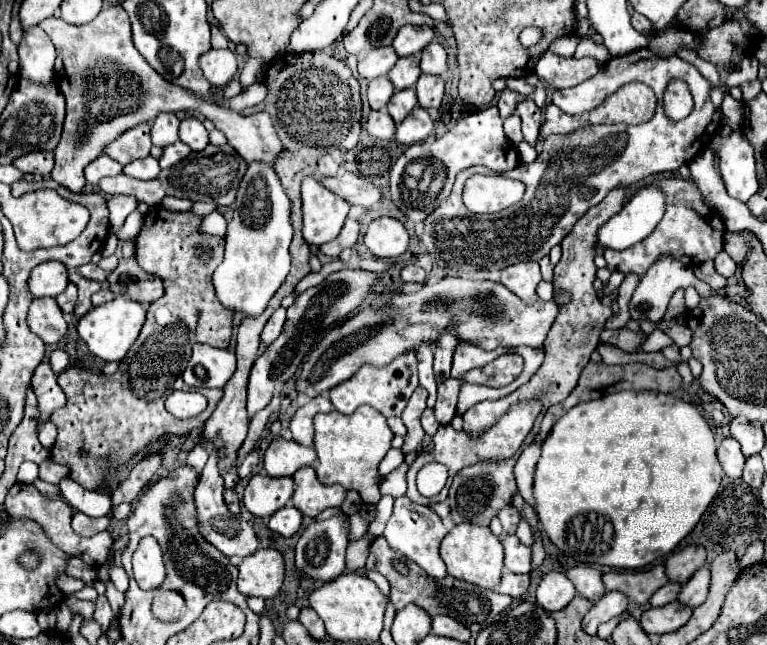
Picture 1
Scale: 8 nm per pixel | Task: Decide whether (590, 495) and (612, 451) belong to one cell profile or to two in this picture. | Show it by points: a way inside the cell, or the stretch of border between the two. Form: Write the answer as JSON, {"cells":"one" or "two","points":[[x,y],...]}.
{"cells":"one","points":[[610,474]]}

